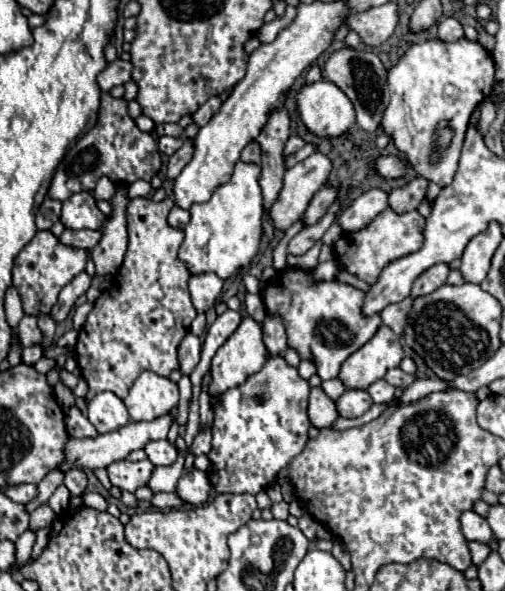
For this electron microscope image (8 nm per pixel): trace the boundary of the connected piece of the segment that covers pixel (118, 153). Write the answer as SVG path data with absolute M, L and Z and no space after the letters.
M103 93L97 125L91 131L87 131L77 141L77 145L65 155L65 159L61 161L61 165L53 175L49 197L65 201L73 193L93 191L101 177L109 177L113 183L119 185L127 185L137 179L151 181L151 177L159 173L159 169L161 165L159 165L157 141L135 125L135 121L129 117L127 101L123 97L115 99L109 93Z

